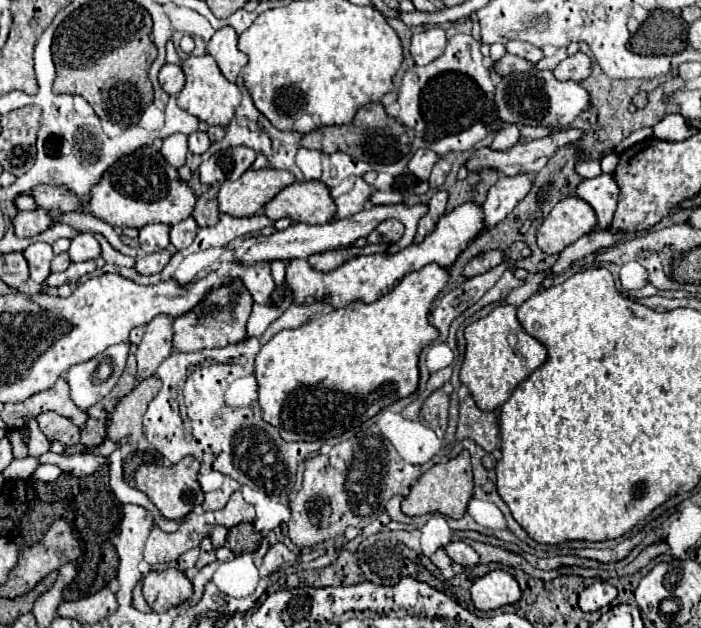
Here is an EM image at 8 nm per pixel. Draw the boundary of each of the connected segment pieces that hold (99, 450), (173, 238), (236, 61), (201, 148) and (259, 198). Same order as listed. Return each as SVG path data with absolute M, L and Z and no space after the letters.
M104 439L102 441L102 445L98 445L98 447L94 447L94 449L86 449L86 453L92 453L92 455L104 455L104 457L108 457L114 449L118 449L120 445L118 443L112 443L110 439Z
M192 217L176 223L170 227L170 243L176 247L176 249L184 249L192 243L192 237L194 237L194 231L196 231L196 221Z
M222 27L218 29L212 39L206 45L206 53L212 55L222 71L222 75L228 81L236 81L240 71L244 69L248 57L238 49L238 35L232 27Z
M194 131L194 133L188 135L188 145L190 145L190 153L202 155L202 153L208 151L210 139L208 139L208 135L202 133L202 131Z
M272 167L252 171L248 169L236 181L224 181L218 193L220 213L232 217L252 217L258 215L268 201L272 201L284 187L292 185L294 173L276 171Z

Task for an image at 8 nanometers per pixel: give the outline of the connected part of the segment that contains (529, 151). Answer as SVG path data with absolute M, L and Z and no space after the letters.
M564 129L554 131L550 137L536 139L532 143L516 143L510 151L492 151L490 147L478 149L466 163L470 171L480 171L484 167L494 167L502 175L518 175L518 173L538 173L548 159L556 153L556 149L576 143L584 137L582 129Z

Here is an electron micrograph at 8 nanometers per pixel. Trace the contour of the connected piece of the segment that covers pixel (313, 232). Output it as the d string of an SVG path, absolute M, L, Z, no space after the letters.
M418 203L418 205L372 205L366 207L364 211L356 213L350 219L336 219L330 221L326 225L306 225L306 223L292 223L288 229L284 231L276 231L270 237L248 237L242 241L242 245L238 249L234 249L234 259L240 265L256 265L260 261L290 261L290 259L308 259L314 253L324 253L324 251L332 251L338 247L348 247L352 245L356 239L360 237L368 237L384 219L398 219L404 223L406 231L404 237L398 243L390 243L386 253L398 253L398 249L404 249L406 245L412 243L412 237L416 235L416 227L418 221L426 215L428 205L426 203Z

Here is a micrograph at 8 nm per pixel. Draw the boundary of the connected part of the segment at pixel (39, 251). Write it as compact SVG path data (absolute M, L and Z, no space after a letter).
M36 241L28 249L24 249L24 257L30 265L30 279L42 283L50 275L50 261L54 257L52 247L48 243Z

